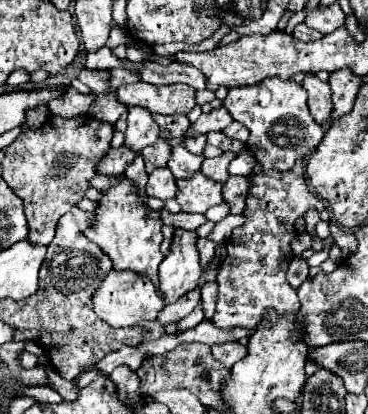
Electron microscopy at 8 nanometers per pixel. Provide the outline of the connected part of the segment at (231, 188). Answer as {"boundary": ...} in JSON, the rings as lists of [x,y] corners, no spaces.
{"boundary":[[[230,176],[224,182],[222,196],[224,196],[224,202],[230,206],[232,214],[242,214],[244,192],[248,192],[248,176]]]}

